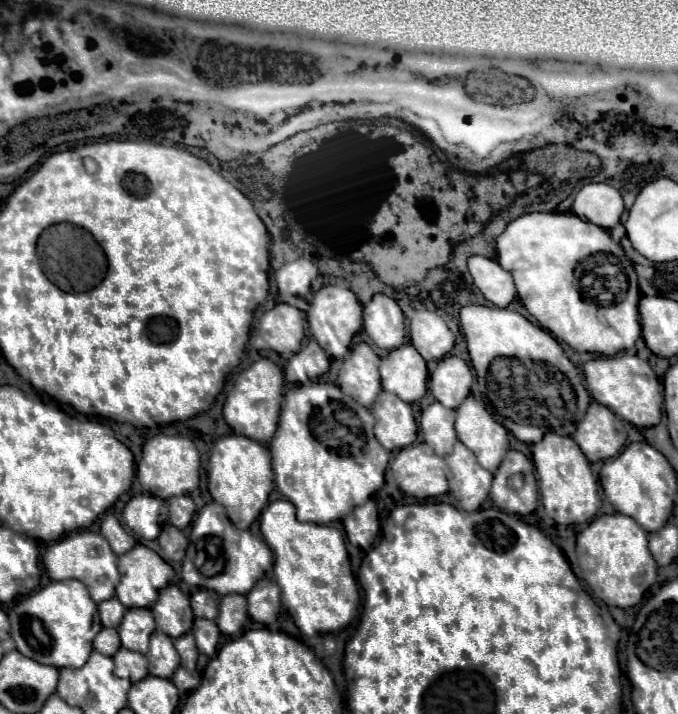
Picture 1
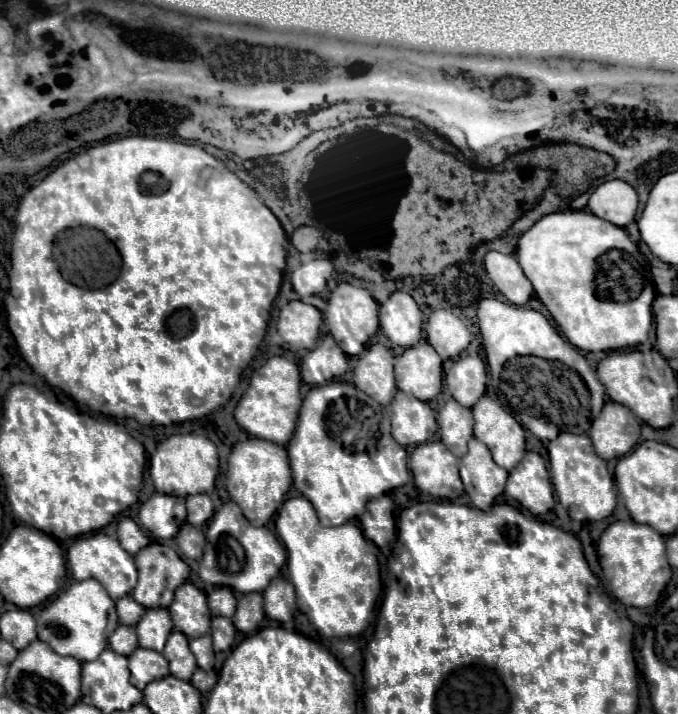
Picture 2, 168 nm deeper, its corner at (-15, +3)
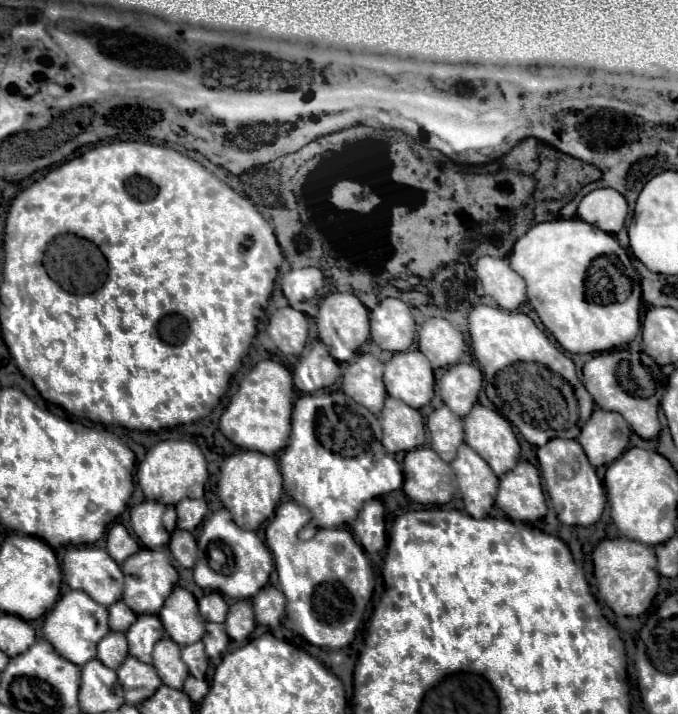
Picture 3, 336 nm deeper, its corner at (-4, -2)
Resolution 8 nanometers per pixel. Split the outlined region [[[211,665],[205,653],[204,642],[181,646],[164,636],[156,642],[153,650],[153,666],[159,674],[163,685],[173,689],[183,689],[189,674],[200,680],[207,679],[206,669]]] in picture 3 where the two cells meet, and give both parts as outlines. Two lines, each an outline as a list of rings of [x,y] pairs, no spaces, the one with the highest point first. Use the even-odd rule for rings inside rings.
[[[169,636],[156,642],[153,650],[153,666],[159,674],[163,685],[173,689],[183,689],[189,670],[181,657],[181,645],[178,645]]]
[[[197,641],[193,645],[181,646],[181,649],[181,657],[188,667],[189,674],[200,678],[200,680],[207,679],[206,669],[208,669],[208,664],[211,665],[211,662],[205,653],[204,642]]]

